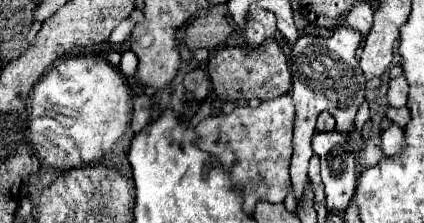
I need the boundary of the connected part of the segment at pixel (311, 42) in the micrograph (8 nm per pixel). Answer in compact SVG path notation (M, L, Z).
M346 17L340 19L340 25L334 29L332 37L322 39L314 35L302 35L290 51L290 71L292 71L292 95L296 103L296 131L294 131L294 155L290 161L290 181L294 197L300 201L310 183L308 179L308 161L312 157L310 139L314 135L316 117L322 111L332 113L336 119L336 131L346 133L352 125L358 107L364 101L366 79L356 61L356 49L360 47L360 31L344 25Z

